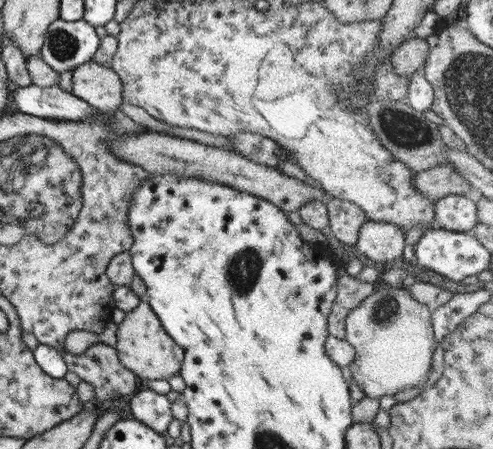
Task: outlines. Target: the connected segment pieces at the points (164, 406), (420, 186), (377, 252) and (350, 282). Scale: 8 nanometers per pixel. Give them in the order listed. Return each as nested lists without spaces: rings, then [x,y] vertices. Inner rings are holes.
[[[150,389],[137,392],[129,405],[132,418],[156,432],[167,430],[173,420],[170,400]]]
[[[447,166],[416,171],[413,185],[418,194],[434,202],[449,195],[464,195],[472,189],[471,184],[456,169]]]
[[[367,220],[360,229],[356,250],[362,252],[366,258],[376,262],[384,262],[387,267],[394,264],[394,260],[402,258],[402,251],[406,248],[406,230],[389,222]]]
[[[344,271],[338,273],[337,297],[327,318],[328,330],[332,336],[344,339],[346,336],[346,317],[351,310],[360,306],[372,293],[375,292],[372,283],[360,281],[358,277]]]

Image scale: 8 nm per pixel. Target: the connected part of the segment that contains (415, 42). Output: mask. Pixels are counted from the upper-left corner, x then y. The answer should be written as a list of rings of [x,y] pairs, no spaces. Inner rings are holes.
[[[408,36],[408,40],[390,56],[395,71],[404,76],[417,72],[426,62],[429,54],[427,40],[416,36]]]

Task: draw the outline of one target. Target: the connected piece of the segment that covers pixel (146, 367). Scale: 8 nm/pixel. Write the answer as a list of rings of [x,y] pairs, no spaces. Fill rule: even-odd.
[[[145,299],[134,310],[126,312],[119,323],[115,347],[126,370],[149,381],[167,380],[178,375],[185,357],[184,349],[165,331],[161,320]]]

